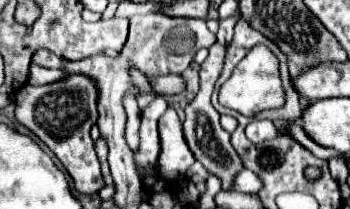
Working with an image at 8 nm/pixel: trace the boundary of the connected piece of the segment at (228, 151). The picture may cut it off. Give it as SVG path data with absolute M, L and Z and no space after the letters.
M207 83L207 91L199 91L195 95L193 101L189 101L189 105L185 107L185 123L183 123L183 133L185 139L189 143L189 149L193 151L195 159L201 161L205 165L205 169L209 173L215 173L217 177L221 177L223 181L223 189L231 189L233 185L233 177L237 171L243 169L241 159L237 157L235 149L229 143L229 133L221 129L219 125L219 113L217 109L211 105L211 93L213 93L213 85Z

